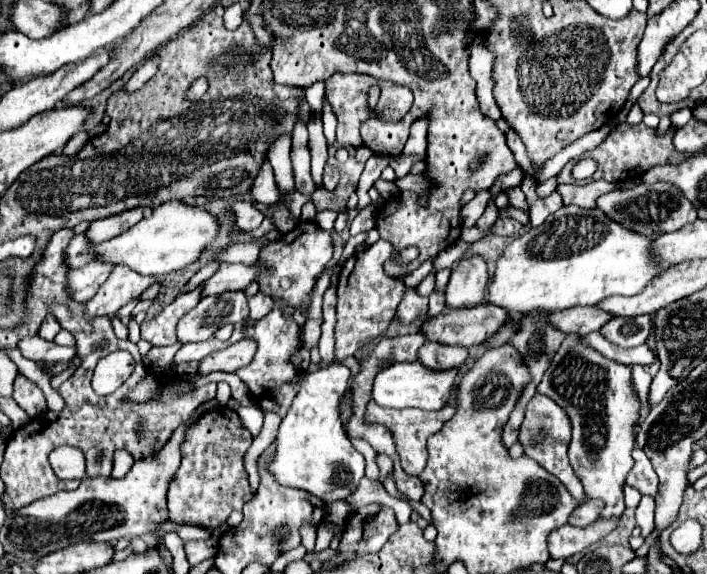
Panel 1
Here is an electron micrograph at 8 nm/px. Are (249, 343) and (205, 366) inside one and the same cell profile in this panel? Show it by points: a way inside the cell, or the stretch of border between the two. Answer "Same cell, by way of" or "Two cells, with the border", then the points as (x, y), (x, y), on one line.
Same cell, by way of (222, 358), (207, 365)

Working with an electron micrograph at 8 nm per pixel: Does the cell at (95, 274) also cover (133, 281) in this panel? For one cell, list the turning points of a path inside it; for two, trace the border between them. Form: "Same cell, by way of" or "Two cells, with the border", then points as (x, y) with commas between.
Two cells, with the border (86, 303), (97, 294), (101, 284), (106, 282), (107, 278), (113, 273), (114, 265)

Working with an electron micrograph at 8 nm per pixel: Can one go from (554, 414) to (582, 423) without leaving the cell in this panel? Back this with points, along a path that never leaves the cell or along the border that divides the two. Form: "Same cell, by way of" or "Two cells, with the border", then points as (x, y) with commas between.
Two cells, with the border (536, 392), (554, 400), (569, 415), (572, 424), (572, 440), (569, 444), (568, 457), (574, 473), (583, 485), (586, 498)

